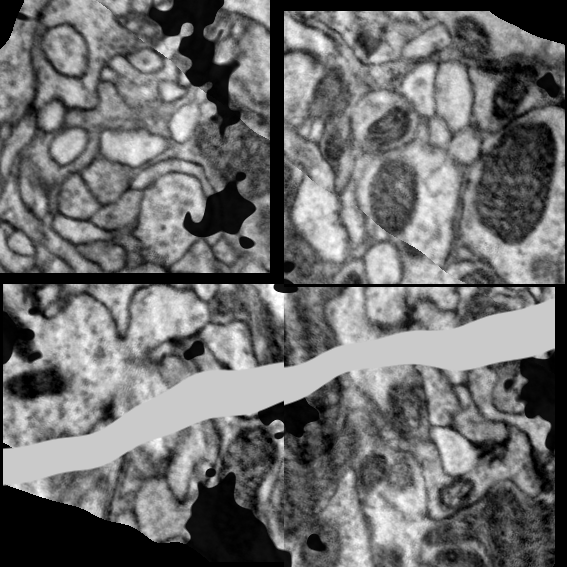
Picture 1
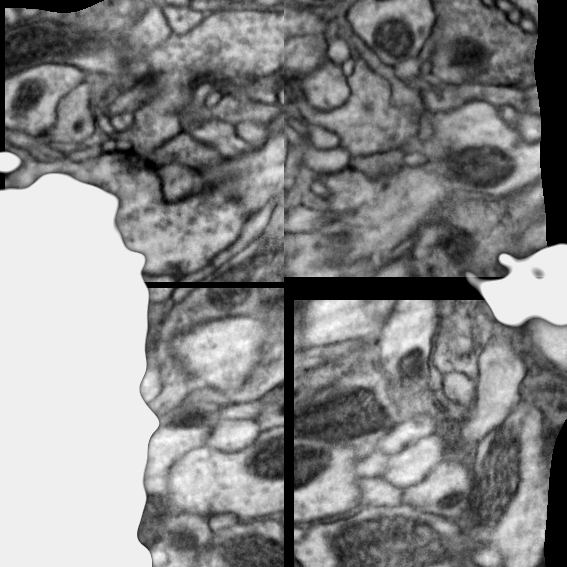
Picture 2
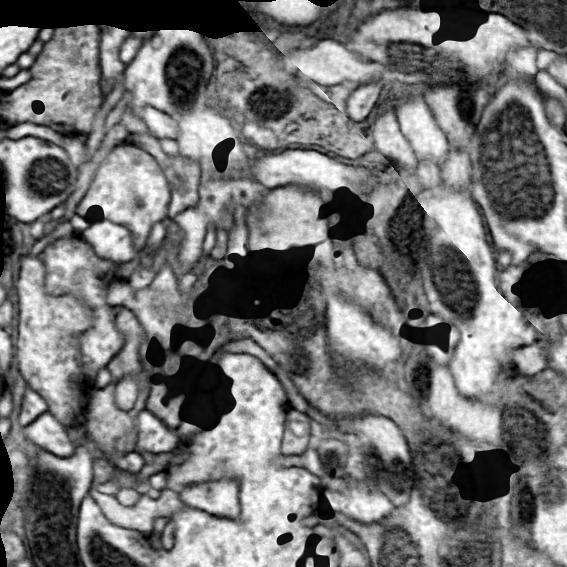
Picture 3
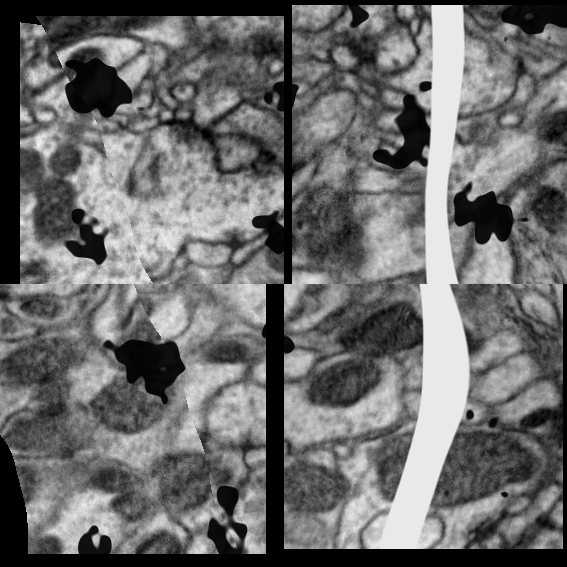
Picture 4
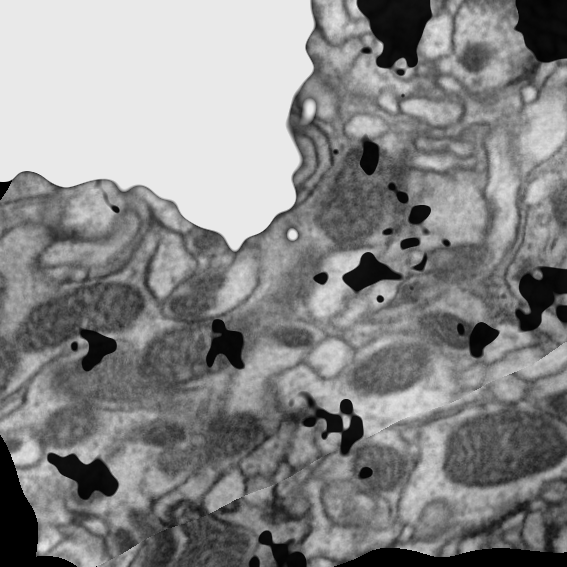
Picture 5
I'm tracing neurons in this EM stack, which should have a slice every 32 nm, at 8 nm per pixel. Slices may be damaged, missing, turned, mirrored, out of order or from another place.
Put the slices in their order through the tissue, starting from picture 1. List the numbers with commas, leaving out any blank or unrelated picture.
1, 5, 3, 4, 2

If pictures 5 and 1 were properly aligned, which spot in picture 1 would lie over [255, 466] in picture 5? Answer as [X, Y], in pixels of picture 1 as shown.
[442, 412]

